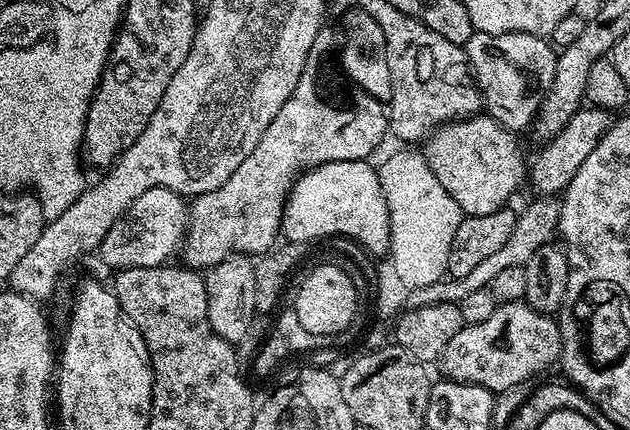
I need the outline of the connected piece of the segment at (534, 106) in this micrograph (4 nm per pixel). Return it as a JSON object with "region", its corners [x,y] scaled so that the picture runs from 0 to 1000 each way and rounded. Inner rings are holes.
{"region":[[[754,72],[737,107],[740,130],[746,135],[746,160],[752,167],[752,186],[759,193],[759,214],[765,219],[770,265],[811,309],[824,309],[822,305],[832,302],[840,286],[843,293],[860,256],[863,226],[876,207],[876,184],[883,179],[886,133],[881,112],[862,84],[817,72],[792,81]]]}

